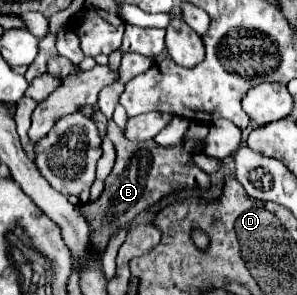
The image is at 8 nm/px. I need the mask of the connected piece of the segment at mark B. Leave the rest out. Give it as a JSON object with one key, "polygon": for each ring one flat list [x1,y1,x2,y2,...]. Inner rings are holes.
{"polygon":[[114,121,108,123,108,137,116,145,116,165,104,181,106,187,102,195,92,205,82,207,86,219,90,219,90,241,96,253,104,253,108,239,116,235,120,227,130,225,140,211,148,209,164,195,184,187,210,187,208,175,194,165,192,155,188,151,184,155,184,147,160,147,152,139,128,141,126,137,120,137,120,127]]}

